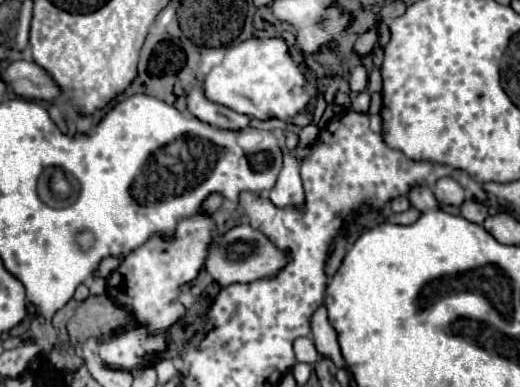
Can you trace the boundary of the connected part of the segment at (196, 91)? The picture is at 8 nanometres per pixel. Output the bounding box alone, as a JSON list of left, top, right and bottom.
[188,79,250,129]

